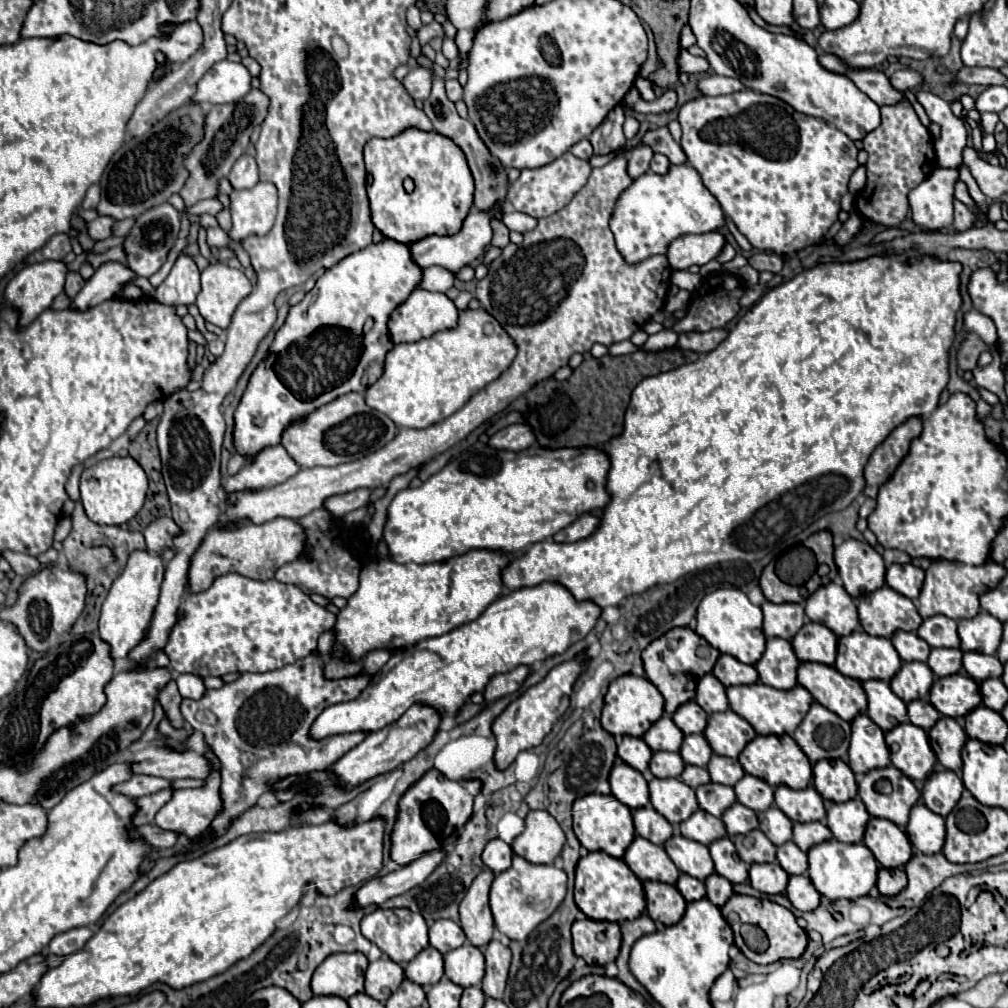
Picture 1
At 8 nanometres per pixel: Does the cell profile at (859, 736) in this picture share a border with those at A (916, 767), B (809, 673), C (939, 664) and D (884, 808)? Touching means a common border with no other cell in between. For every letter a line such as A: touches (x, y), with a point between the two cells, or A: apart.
A: touches (888, 748)
B: touches (856, 716)
C: apart
D: touches (874, 769)

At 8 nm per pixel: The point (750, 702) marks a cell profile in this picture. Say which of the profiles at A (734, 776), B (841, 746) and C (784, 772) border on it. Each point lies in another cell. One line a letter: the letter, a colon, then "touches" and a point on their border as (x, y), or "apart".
A: apart
B: touches (803, 717)
C: touches (775, 734)

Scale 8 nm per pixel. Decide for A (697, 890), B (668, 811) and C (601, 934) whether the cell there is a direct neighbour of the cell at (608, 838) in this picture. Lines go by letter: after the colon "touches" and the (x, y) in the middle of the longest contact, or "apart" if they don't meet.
A: apart
B: apart
C: apart

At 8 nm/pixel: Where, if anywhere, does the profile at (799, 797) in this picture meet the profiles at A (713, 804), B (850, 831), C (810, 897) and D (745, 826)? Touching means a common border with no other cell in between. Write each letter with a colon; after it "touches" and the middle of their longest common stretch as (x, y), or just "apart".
A: apart
B: touches (825, 812)
C: apart
D: apart

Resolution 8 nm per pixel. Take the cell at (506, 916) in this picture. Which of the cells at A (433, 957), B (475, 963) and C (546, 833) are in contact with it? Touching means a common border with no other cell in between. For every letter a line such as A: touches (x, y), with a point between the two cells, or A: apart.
A: apart
B: apart
C: touches (532, 862)

